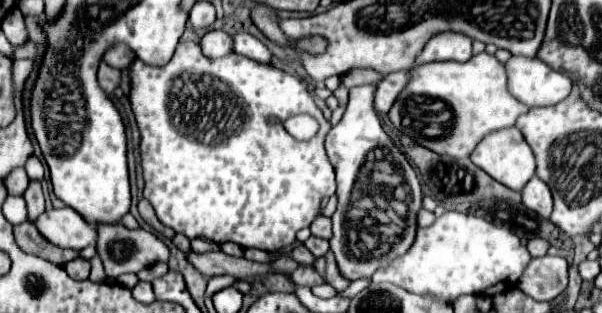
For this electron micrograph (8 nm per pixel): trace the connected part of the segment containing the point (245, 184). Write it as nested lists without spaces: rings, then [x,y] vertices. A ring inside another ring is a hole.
[[[186,41],[186,43],[178,43],[176,53],[172,57],[170,63],[166,63],[164,67],[152,67],[142,63],[140,59],[136,59],[130,67],[130,77],[132,77],[132,89],[130,89],[130,103],[132,103],[132,111],[136,115],[138,121],[138,129],[142,135],[140,141],[140,155],[142,155],[142,171],[144,171],[144,199],[150,201],[150,205],[156,211],[156,217],[172,227],[176,233],[186,235],[188,239],[196,239],[196,237],[204,237],[208,241],[214,243],[226,243],[226,241],[234,241],[238,245],[246,247],[256,247],[262,251],[280,251],[284,247],[292,247],[296,243],[296,233],[302,227],[310,227],[310,223],[320,215],[322,211],[322,199],[330,197],[336,191],[336,181],[334,181],[334,169],[332,163],[328,161],[328,155],[324,151],[324,135],[330,129],[330,123],[324,119],[322,111],[316,107],[314,99],[310,97],[310,93],[306,91],[306,87],[290,73],[284,73],[272,65],[262,65],[256,63],[248,57],[242,57],[238,53],[230,53],[228,57],[222,59],[208,59],[202,55],[200,45],[194,41]],[[298,113],[306,113],[312,115],[320,129],[318,133],[308,139],[308,141],[298,141],[294,139],[282,125],[282,121],[286,121],[292,115]],[[276,115],[280,119],[278,125],[268,125],[268,117]]]

